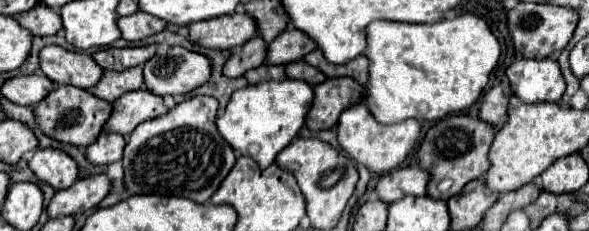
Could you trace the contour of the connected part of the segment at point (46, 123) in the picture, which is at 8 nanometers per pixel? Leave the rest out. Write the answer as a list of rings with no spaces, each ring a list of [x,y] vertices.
[[[58,86],[34,108],[34,112],[46,136],[74,146],[90,146],[90,142],[98,138],[106,120],[110,118],[112,104],[108,100],[94,96],[90,90],[76,88],[76,86]]]

